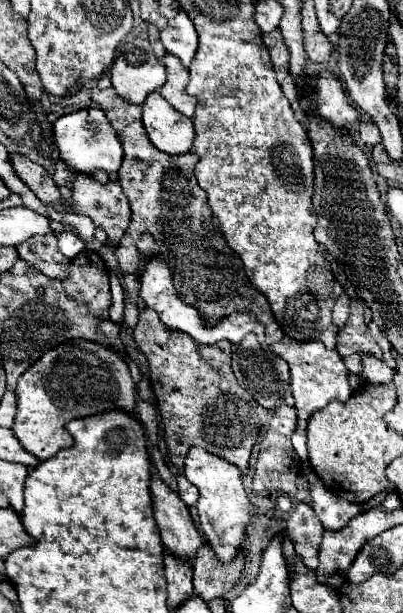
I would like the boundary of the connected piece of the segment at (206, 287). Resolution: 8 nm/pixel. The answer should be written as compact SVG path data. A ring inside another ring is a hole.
M97 87L91 89L91 99L97 101L105 111L123 145L119 181L131 205L131 223L119 242L125 245L119 245L117 251L131 252L131 255L144 258L143 253L137 249L137 241L145 233L161 239L161 261L165 261L165 265L171 269L173 281L177 285L177 295L183 303L193 305L201 313L201 317L207 317L207 321L213 323L213 327L231 313L253 315L259 323L265 325L267 345L281 341L283 331L275 323L267 299L263 299L263 295L247 279L241 259L223 239L221 227L211 213L205 191L197 185L197 179L193 175L197 155L193 151L183 155L165 155L163 151L157 151L157 147L153 147L149 137L145 135L141 105L123 101L113 91L113 87L105 91Z

